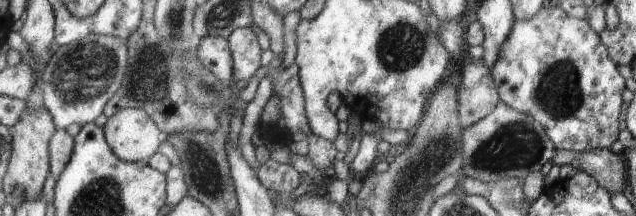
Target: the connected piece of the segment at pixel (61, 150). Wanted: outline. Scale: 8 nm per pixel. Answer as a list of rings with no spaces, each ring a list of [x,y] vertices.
[[[58,128],[50,139],[50,167],[51,179],[47,179],[47,191],[42,191],[47,197],[53,195],[55,181],[63,173],[66,163],[71,157],[74,146],[74,137],[71,137],[64,128]]]

